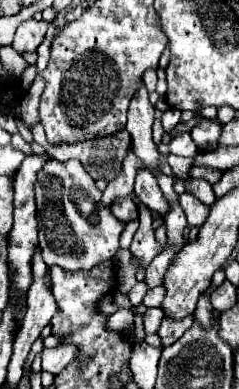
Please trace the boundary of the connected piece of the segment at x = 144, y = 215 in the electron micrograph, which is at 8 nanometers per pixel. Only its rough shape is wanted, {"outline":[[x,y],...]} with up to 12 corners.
{"outline":[[135,195],[140,227],[130,245],[148,265],[162,251],[154,239],[150,211]]}

